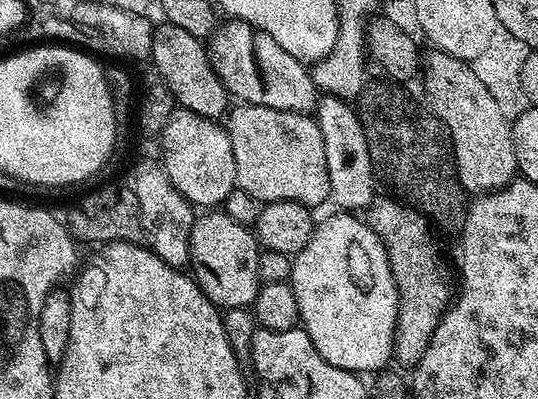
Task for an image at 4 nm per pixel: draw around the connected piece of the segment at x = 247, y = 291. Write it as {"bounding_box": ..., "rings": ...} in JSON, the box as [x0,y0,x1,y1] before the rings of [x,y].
{"bounding_box":[190,210,262,308],"rings":[[[223,210],[205,211],[197,215],[190,230],[190,275],[217,308],[248,308],[262,283],[258,270],[261,251],[252,228],[234,222]]]}

